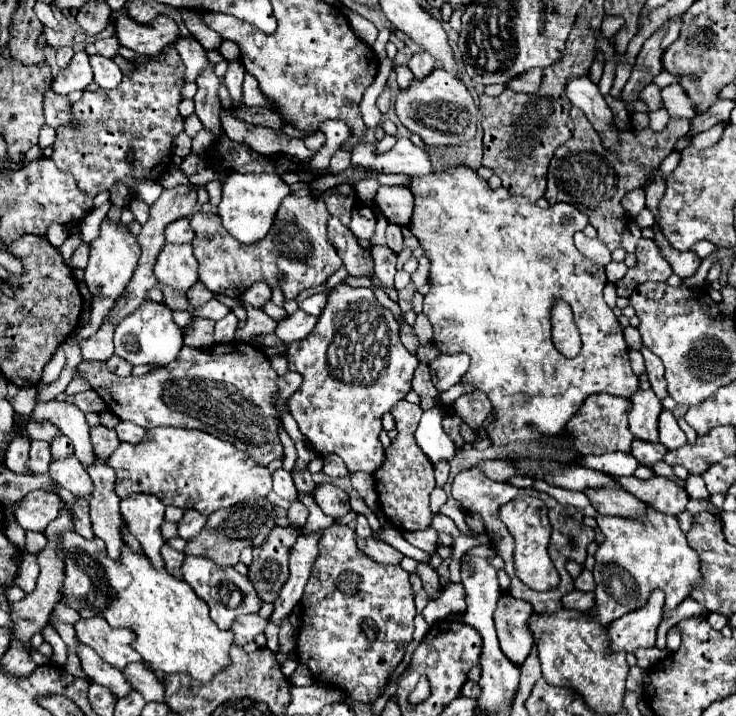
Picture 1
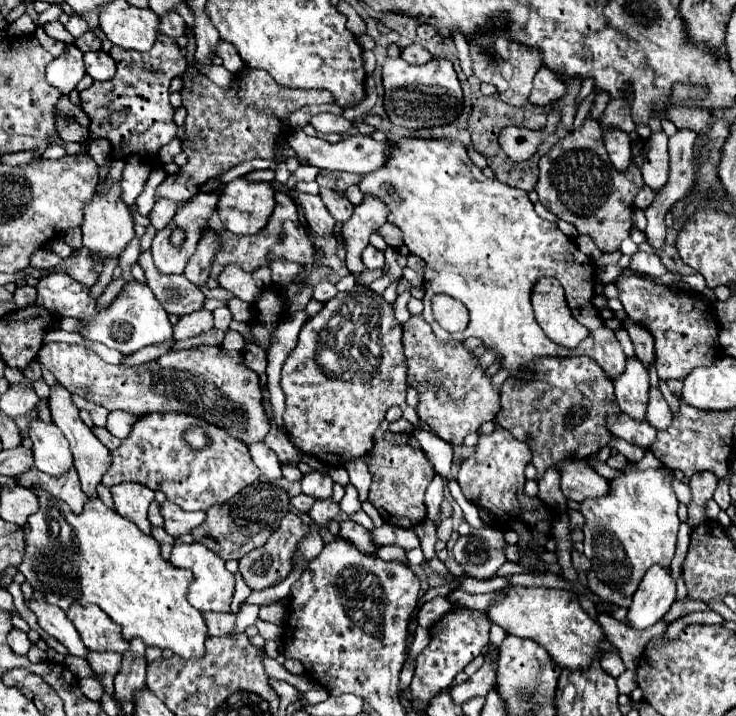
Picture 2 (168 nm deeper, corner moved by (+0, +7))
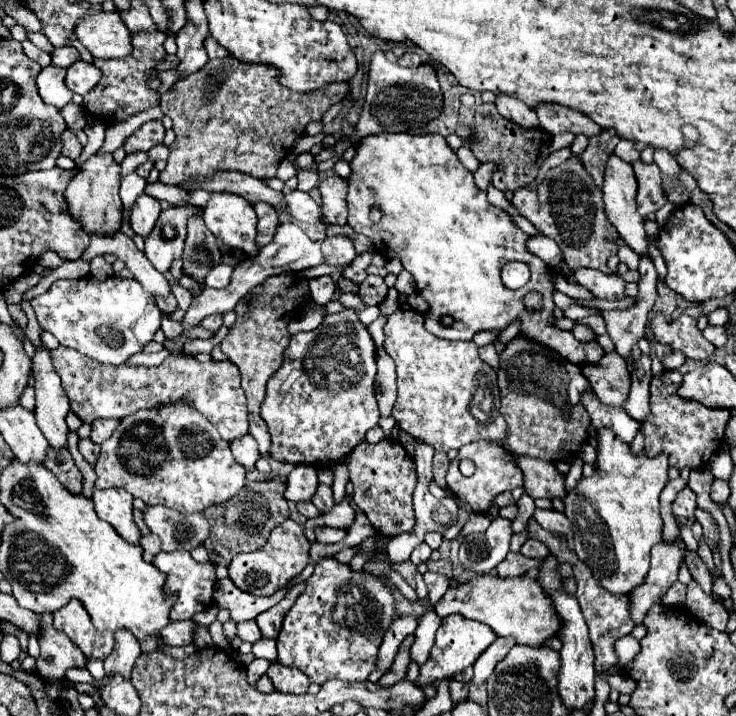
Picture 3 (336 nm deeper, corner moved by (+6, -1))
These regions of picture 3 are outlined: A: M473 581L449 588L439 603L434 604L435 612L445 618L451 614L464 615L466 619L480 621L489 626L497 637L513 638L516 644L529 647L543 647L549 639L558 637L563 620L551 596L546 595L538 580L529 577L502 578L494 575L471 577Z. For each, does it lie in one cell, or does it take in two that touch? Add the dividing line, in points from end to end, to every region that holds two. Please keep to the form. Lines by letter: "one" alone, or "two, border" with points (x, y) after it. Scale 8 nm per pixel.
A: one

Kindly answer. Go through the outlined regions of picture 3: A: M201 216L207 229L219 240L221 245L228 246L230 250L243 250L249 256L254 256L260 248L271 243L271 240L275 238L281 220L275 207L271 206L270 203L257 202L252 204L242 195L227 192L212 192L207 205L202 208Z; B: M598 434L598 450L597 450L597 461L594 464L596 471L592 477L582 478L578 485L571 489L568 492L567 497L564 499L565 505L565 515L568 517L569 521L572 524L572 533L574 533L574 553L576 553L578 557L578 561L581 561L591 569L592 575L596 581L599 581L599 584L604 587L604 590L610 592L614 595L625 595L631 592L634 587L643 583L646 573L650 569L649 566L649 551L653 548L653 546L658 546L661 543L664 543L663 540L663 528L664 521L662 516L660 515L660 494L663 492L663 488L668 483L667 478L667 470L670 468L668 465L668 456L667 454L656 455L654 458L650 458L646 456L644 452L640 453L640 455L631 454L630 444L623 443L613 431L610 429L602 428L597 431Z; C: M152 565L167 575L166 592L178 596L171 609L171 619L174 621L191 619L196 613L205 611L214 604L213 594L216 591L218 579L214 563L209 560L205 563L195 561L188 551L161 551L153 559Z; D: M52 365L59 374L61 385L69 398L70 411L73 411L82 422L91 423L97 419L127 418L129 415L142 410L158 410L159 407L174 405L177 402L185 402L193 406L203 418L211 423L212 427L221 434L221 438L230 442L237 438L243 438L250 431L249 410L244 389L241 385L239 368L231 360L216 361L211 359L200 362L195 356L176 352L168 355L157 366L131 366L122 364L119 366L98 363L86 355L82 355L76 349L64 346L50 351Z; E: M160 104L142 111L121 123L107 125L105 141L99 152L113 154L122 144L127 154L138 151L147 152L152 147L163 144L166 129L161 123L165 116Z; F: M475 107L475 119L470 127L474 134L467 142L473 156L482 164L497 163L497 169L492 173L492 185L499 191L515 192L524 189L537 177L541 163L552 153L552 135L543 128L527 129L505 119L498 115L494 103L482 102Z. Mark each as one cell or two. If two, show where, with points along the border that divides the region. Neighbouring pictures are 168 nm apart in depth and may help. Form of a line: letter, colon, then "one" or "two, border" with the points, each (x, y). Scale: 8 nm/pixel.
A: two, border (254, 204), (253, 208), (257, 215), (254, 243), (259, 248)
B: one
C: one
D: one
E: two, border (160, 119), (155, 118), (143, 122), (123, 143)
F: one

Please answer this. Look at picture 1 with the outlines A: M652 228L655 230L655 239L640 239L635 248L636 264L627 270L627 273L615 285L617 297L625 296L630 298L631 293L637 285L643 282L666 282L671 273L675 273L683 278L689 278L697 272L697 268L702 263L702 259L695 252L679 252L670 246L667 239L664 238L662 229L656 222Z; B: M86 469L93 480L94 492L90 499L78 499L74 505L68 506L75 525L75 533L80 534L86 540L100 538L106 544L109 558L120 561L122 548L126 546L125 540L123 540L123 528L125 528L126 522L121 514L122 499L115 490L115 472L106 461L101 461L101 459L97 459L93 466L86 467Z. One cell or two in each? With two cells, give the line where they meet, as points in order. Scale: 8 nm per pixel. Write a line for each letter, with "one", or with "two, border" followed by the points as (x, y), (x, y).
A: two, border (655, 239), (654, 241), (673, 272)
B: two, border (88, 499), (90, 522), (92, 531), (96, 536)

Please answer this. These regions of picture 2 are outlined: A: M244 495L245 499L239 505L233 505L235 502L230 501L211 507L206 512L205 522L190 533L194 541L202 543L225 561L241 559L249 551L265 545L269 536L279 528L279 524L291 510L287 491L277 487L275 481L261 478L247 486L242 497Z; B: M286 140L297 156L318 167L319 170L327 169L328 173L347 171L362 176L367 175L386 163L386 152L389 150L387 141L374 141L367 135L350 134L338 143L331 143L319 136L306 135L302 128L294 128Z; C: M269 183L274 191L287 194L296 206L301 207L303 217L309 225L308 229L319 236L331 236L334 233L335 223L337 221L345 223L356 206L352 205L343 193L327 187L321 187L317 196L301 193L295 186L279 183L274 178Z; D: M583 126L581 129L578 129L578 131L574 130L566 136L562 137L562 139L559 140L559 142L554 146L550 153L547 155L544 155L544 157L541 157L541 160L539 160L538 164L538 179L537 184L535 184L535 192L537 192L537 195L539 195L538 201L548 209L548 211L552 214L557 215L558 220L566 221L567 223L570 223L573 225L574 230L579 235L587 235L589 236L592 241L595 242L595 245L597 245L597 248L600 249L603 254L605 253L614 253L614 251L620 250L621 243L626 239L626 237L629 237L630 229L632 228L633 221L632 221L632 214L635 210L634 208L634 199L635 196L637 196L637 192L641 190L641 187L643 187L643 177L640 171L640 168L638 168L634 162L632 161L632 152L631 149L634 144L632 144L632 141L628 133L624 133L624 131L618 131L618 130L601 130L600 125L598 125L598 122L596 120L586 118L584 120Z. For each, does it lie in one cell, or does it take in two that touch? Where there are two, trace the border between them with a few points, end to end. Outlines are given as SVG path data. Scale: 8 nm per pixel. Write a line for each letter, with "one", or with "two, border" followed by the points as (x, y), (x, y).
A: one
B: one
C: two, border (318, 195), (326, 209), (335, 222)
D: two, border (603, 131), (601, 133), (601, 141), (610, 162), (618, 170), (624, 171), (632, 161)

